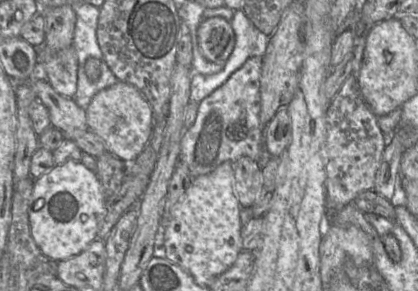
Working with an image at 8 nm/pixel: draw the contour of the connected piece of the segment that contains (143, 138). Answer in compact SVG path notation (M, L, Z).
M118 81L99 91L86 108L88 129L104 142L106 151L124 162L133 162L148 143L153 128L151 105L133 85Z

